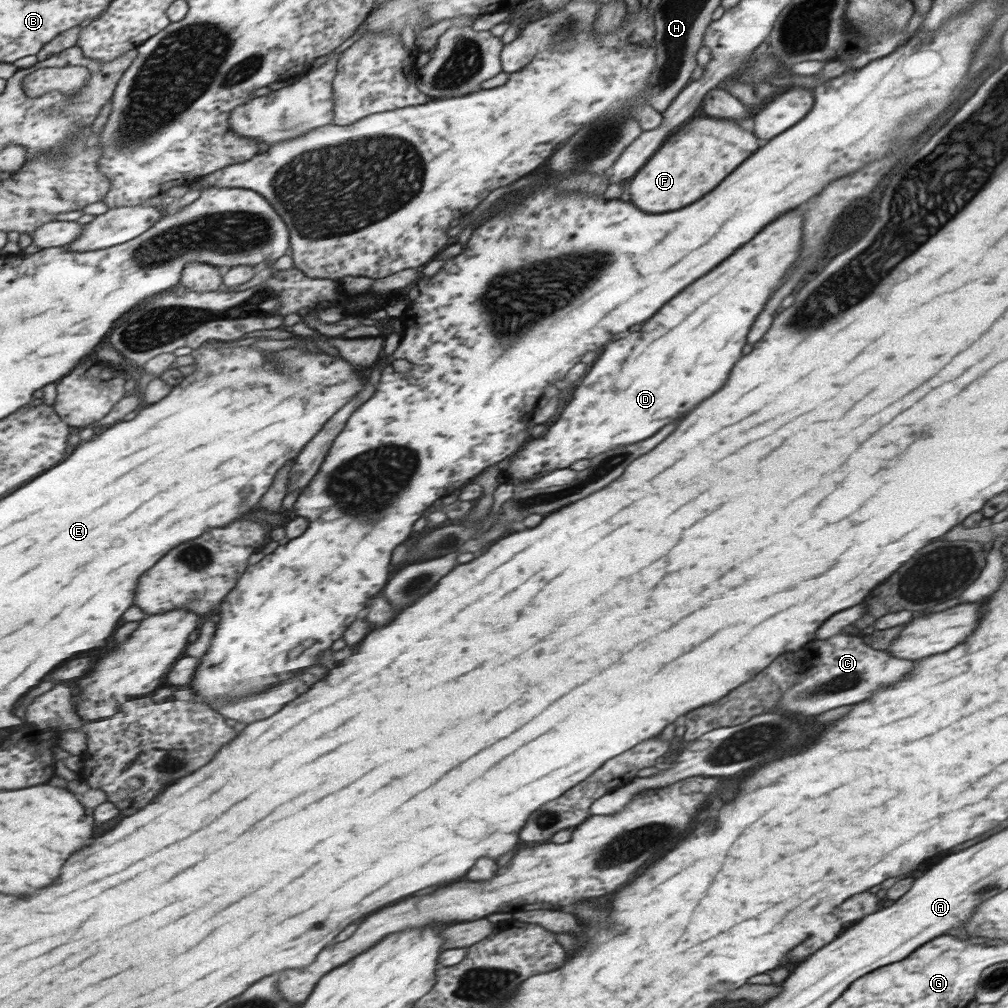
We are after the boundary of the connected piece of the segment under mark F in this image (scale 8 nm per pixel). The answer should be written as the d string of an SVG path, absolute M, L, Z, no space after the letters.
M691 120L675 136L649 158L649 162L631 178L629 194L631 204L637 204L641 212L671 212L679 210L703 194L713 190L729 172L733 172L749 154L753 154L763 142L759 142L749 130L741 130L735 120Z

